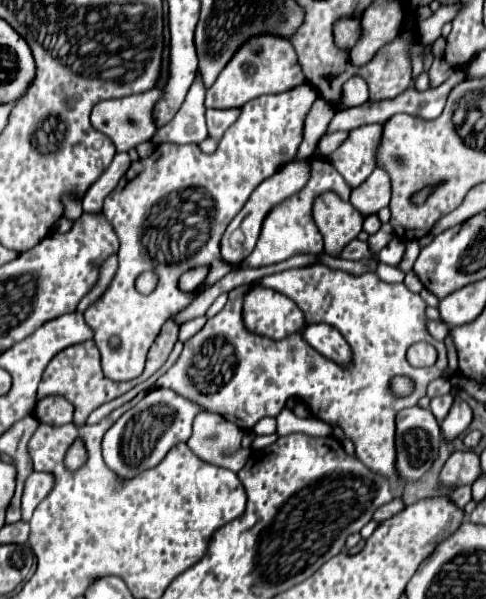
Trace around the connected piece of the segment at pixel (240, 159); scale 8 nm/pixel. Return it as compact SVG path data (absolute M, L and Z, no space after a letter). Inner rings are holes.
M301 85L281 95L261 95L243 105L239 119L225 131L215 153L207 155L193 143L163 143L151 157L131 163L103 205L103 215L113 225L120 241L119 271L107 289L109 293L85 311L85 323L93 327L93 341L101 351L101 367L107 379L127 381L143 373L147 349L161 325L191 303L189 293L177 287L179 277L187 269L197 265L211 267L203 287L215 285L232 270L233 266L219 255L221 235L243 209L253 189L281 169L287 159L295 157L303 139L303 119L313 99L315 89L311 85ZM147 201L149 205L153 201L153 207L143 207ZM143 271L155 271L159 275L159 285L151 295L141 295L135 289L135 279ZM145 323L147 327L143 331L141 325ZM113 335L121 339L119 349L107 345Z

